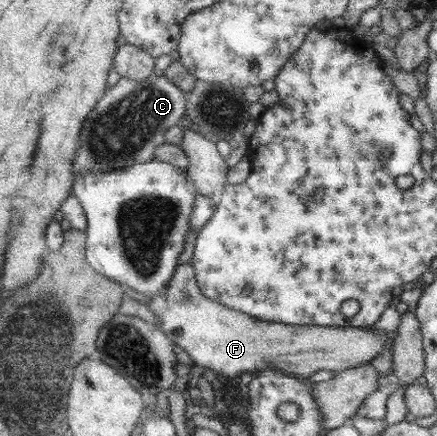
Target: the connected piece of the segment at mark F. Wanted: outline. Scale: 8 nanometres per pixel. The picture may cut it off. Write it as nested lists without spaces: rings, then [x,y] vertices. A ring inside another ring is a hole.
[[[192,264],[180,265],[176,271],[175,277],[170,283],[170,286],[167,288],[167,292],[159,293],[153,295],[151,298],[151,310],[159,316],[163,330],[166,331],[166,334],[170,336],[174,342],[182,347],[190,356],[194,359],[195,366],[200,370],[205,370],[211,368],[217,374],[223,375],[226,378],[233,379],[237,377],[242,372],[251,372],[257,370],[281,370],[281,372],[287,372],[288,374],[297,375],[298,377],[309,378],[311,375],[315,374],[318,370],[331,370],[334,372],[339,372],[341,370],[353,368],[357,365],[363,365],[363,363],[372,362],[372,359],[375,358],[377,353],[380,353],[386,345],[390,345],[392,349],[392,342],[394,342],[395,332],[379,332],[379,330],[373,330],[372,327],[364,328],[353,328],[353,326],[293,326],[285,325],[281,323],[262,321],[258,318],[251,316],[250,314],[244,313],[240,310],[232,309],[231,307],[226,307],[223,303],[215,301],[215,299],[207,298],[207,295],[203,294],[203,289],[198,282],[198,272],[192,266]]]

